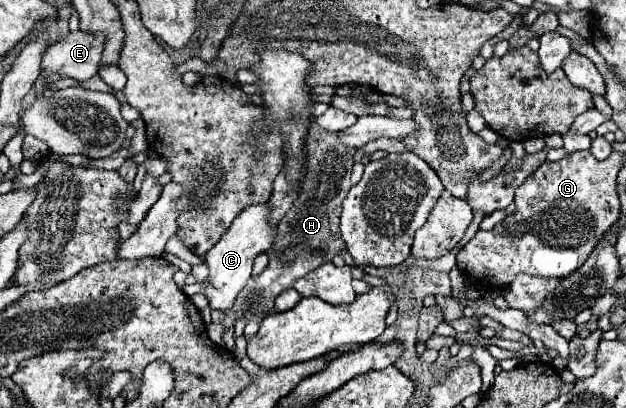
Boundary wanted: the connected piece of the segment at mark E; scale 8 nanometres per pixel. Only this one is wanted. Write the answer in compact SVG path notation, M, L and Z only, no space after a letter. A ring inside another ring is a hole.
M70 31L62 41L52 43L42 57L42 77L64 75L88 81L98 73L104 51L104 33Z

